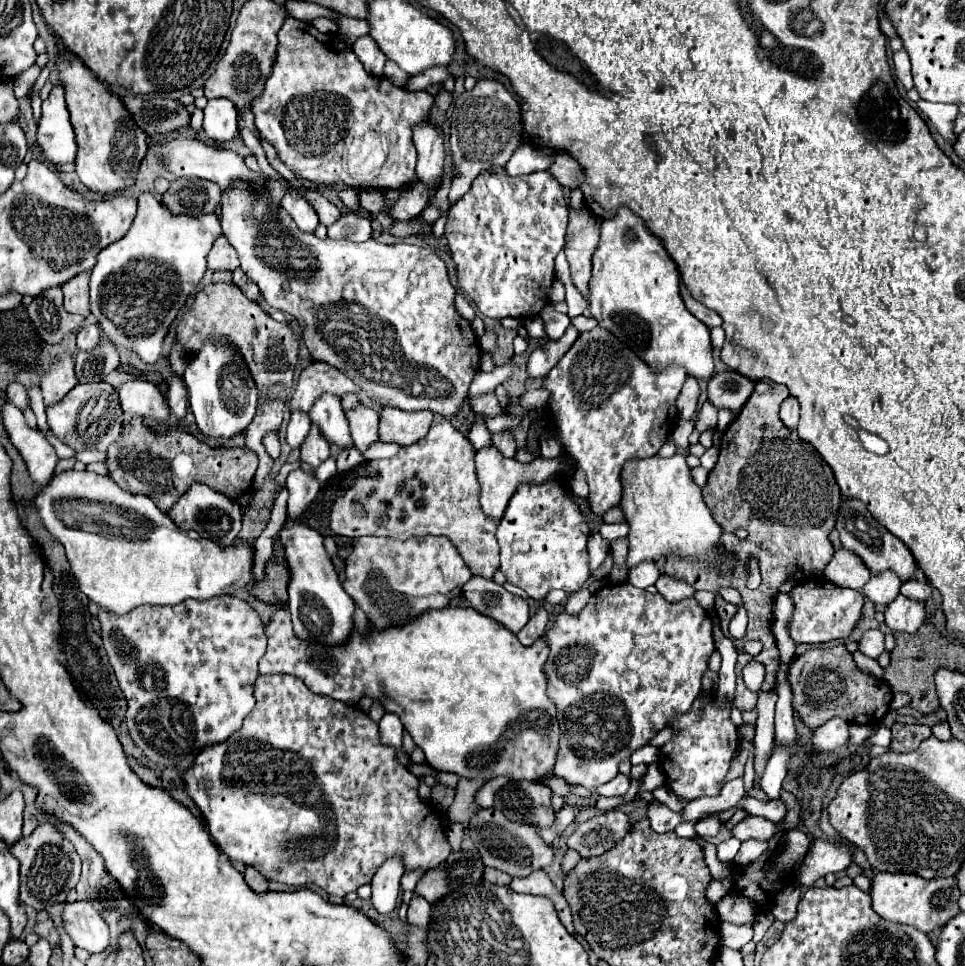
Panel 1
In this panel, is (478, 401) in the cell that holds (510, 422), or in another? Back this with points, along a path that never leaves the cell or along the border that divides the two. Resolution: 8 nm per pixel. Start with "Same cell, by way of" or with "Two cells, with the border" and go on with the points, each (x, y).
Two cells, with the border (485, 416), (499, 416), (499, 414), (503, 413), (503, 410)

